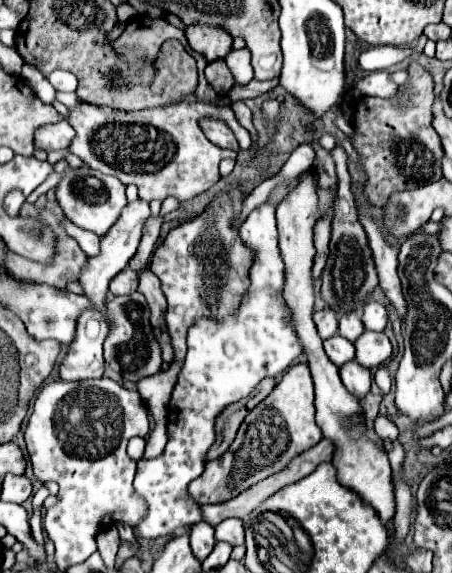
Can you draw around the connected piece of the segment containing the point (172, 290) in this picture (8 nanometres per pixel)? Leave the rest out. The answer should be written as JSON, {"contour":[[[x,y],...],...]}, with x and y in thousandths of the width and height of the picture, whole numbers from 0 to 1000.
{"contour":[[[529,328],[502,335],[498,346],[476,346],[445,377],[383,398],[361,426],[338,440],[330,468],[356,489],[356,503],[369,517],[374,534],[365,558],[383,593],[387,628],[409,625],[409,586],[431,555],[489,555],[520,545],[551,503],[551,468],[560,461],[560,447],[538,429],[529,405],[511,398],[511,384],[529,370],[533,353],[538,335]]]}

